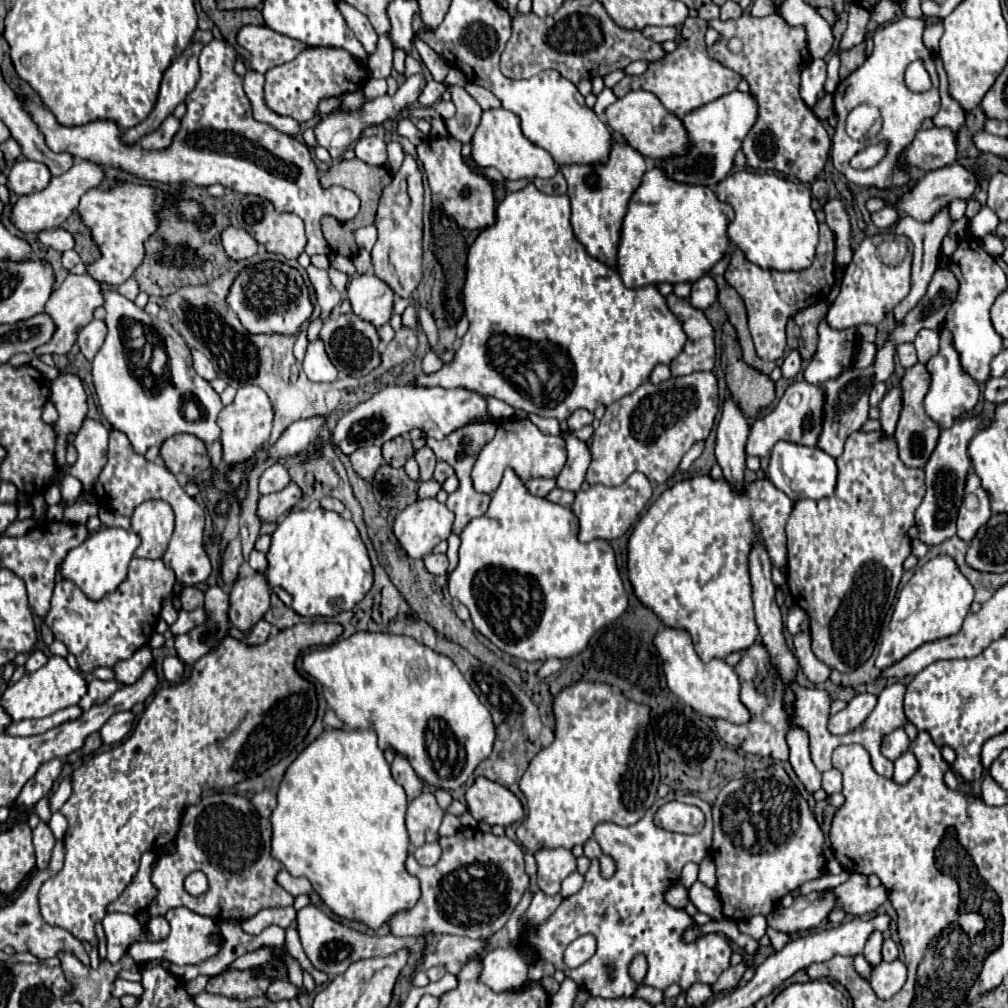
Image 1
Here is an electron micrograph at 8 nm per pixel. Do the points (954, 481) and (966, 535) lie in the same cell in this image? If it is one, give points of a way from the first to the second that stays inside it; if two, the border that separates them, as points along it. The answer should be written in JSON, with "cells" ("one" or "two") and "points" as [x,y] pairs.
{"cells":"two","points":[[956,534],[956,520],[958,519],[959,507],[961,506],[963,500],[966,478],[971,469]]}

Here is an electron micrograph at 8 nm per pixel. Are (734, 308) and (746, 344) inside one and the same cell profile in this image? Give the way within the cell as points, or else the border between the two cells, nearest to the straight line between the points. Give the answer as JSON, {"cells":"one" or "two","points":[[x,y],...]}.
{"cells":"one","points":[[740,326]]}

